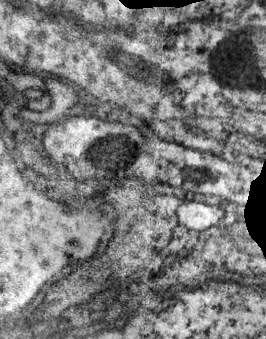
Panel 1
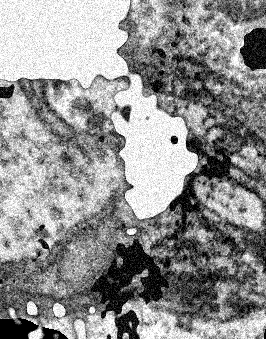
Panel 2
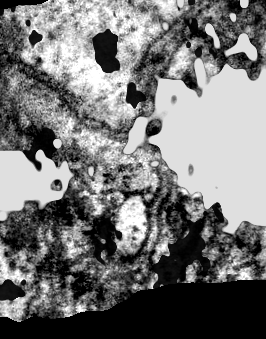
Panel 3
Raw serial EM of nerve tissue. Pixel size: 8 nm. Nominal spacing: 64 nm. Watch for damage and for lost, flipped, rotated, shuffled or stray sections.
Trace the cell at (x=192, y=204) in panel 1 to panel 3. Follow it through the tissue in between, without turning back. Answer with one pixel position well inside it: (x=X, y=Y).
(x=129, y=233)

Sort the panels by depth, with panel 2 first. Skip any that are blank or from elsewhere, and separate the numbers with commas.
2, 3, 1

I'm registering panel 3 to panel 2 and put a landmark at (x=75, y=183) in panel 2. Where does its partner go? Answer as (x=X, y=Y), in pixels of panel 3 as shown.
(x=110, y=83)

